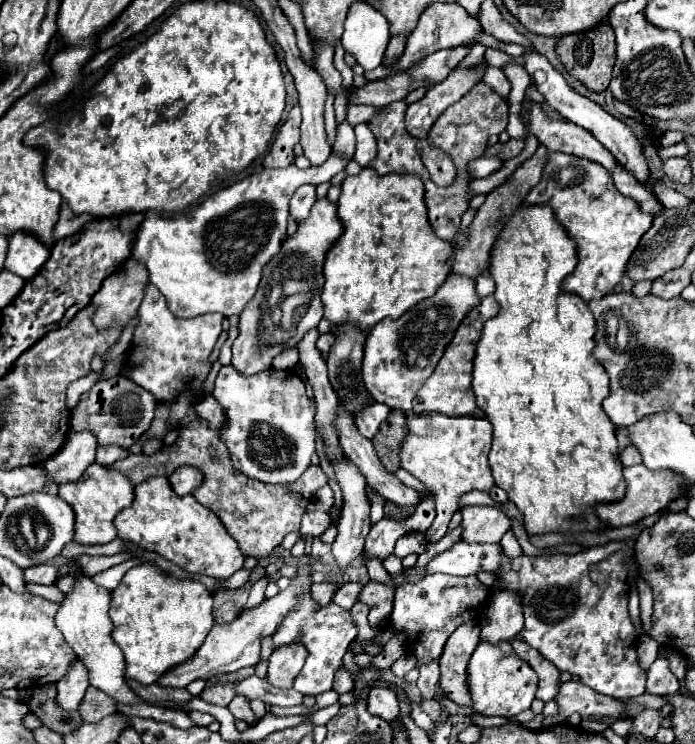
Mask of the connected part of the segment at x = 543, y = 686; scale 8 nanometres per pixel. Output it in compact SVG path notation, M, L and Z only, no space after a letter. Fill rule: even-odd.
M513 640L513 650L537 672L539 676L539 690L537 690L537 698L543 702L549 702L557 696L557 690L561 688L561 680L559 680L559 670L545 660L535 648L531 648L527 642L523 640Z

